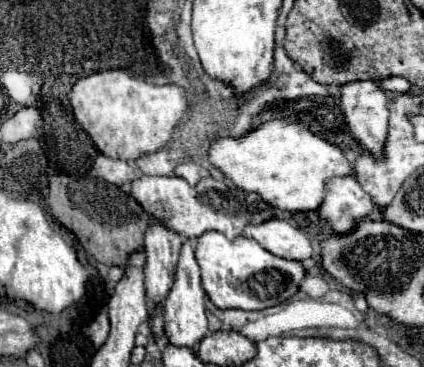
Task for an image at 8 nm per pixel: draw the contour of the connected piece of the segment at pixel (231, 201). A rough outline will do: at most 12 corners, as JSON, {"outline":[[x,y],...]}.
{"outline":[[139,177],[131,195],[187,239],[279,217],[255,193],[207,177]]}

